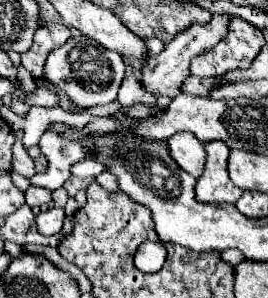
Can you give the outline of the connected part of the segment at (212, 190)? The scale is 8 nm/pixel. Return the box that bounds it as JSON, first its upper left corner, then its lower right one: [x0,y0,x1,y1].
[195,142,243,204]

